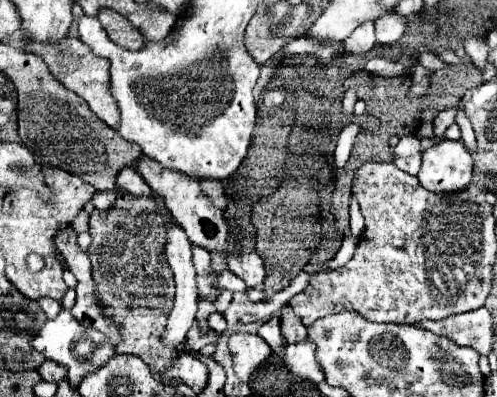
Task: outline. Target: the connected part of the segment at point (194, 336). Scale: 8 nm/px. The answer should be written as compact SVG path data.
M193 323L193 327L189 329L189 333L187 333L187 337L185 337L183 343L185 343L185 349L199 351L201 347L209 345L211 341L209 341L209 337L201 337L201 333L199 333L199 329L197 329L197 323Z

